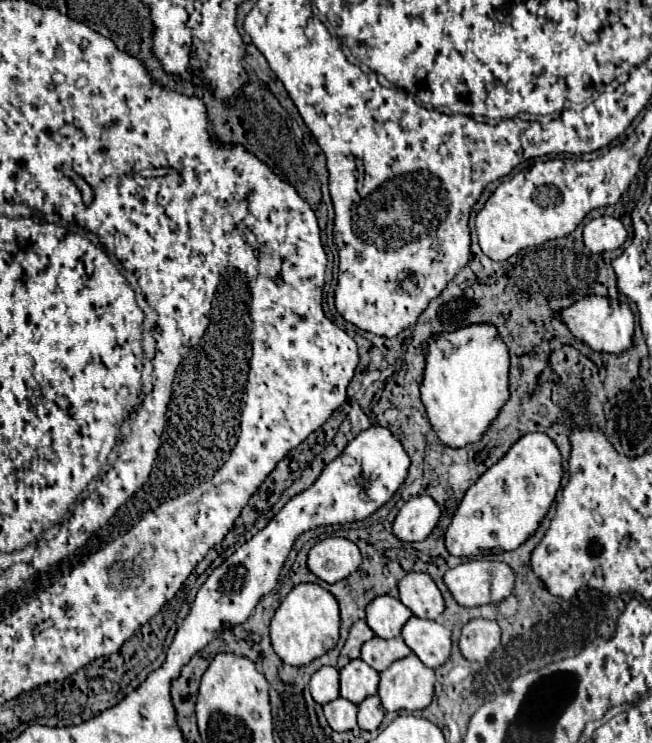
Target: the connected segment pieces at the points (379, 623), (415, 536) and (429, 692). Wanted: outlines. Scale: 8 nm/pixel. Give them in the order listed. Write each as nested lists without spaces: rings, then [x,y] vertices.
[[[380,595],[372,599],[366,611],[368,627],[382,639],[400,637],[400,631],[410,617],[412,617],[412,611],[392,595]]]
[[[418,495],[408,499],[398,511],[392,533],[400,541],[422,541],[430,535],[440,519],[440,507],[428,495]]]
[[[414,653],[398,659],[380,673],[378,697],[386,711],[418,711],[430,705],[434,695],[434,671]]]

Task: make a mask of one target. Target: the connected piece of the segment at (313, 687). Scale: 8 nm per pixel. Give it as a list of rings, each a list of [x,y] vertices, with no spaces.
[[[320,667],[310,679],[310,693],[316,703],[324,705],[340,697],[338,693],[338,669],[336,667]]]

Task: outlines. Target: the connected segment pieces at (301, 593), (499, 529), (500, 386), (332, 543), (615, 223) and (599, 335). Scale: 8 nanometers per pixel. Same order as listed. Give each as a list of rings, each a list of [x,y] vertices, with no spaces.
[[[300,583],[276,609],[270,623],[270,641],[284,663],[304,667],[338,643],[338,629],[340,615],[334,595],[316,583]]]
[[[544,433],[522,435],[508,453],[464,493],[444,535],[448,553],[456,557],[474,557],[490,549],[512,551],[520,547],[548,513],[560,481],[562,457],[554,441]]]
[[[472,323],[428,339],[422,403],[440,441],[464,447],[478,441],[508,399],[508,347],[492,323]]]
[[[342,537],[322,539],[308,551],[308,569],[326,583],[346,579],[358,569],[360,561],[360,549]]]
[[[610,215],[596,217],[596,219],[588,221],[584,227],[584,245],[592,253],[604,253],[604,251],[618,249],[618,247],[622,247],[626,237],[628,237],[628,233],[626,233],[622,221],[618,221],[616,217],[610,217]]]
[[[588,295],[584,299],[578,299],[576,303],[572,303],[572,307],[566,307],[564,311],[556,311],[556,319],[560,319],[576,339],[588,343],[596,351],[620,353],[632,345],[634,315],[632,315],[632,309],[628,303],[620,303],[620,307],[612,307],[608,297]]]

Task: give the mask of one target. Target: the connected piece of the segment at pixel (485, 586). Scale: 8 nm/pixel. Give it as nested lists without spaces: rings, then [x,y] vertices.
[[[474,559],[448,569],[444,583],[456,603],[470,609],[506,599],[514,585],[514,573],[506,563]]]

